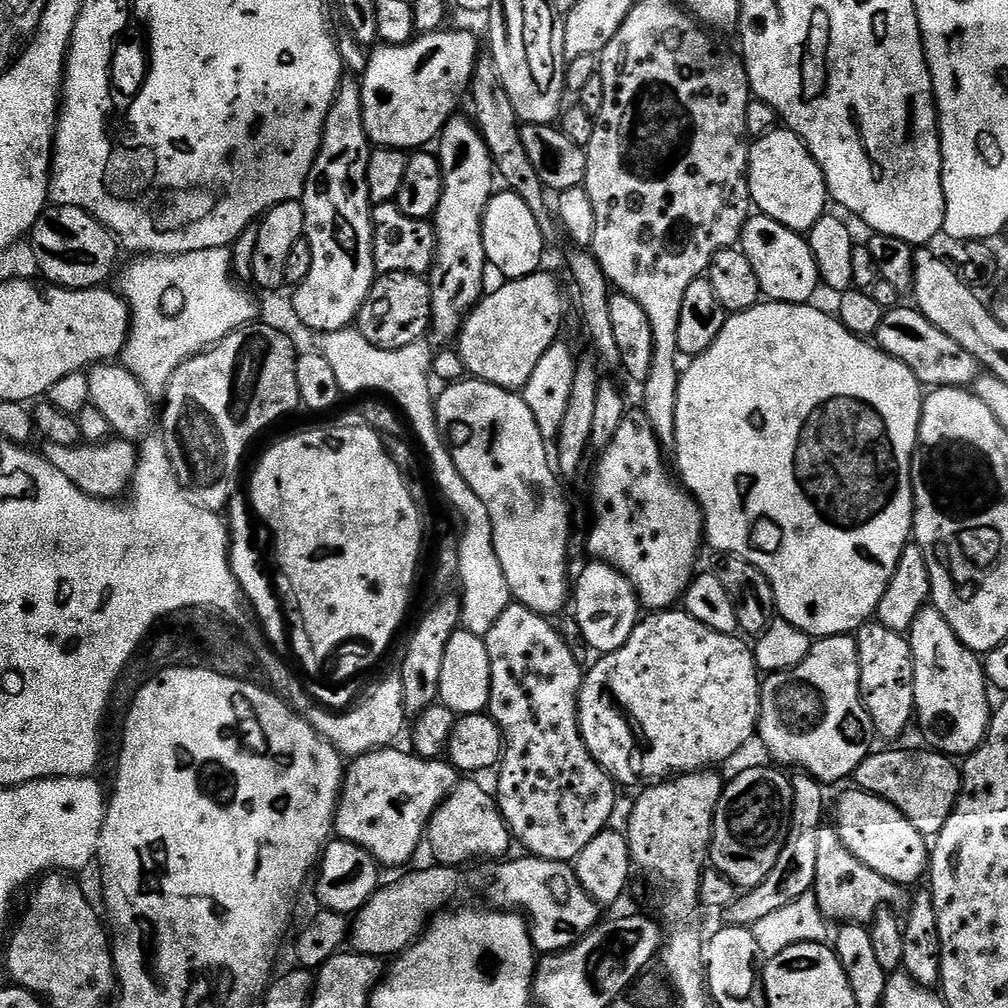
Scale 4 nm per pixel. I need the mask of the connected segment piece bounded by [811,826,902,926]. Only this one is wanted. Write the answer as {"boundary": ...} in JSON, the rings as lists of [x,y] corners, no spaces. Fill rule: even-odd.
{"boundary":[[[820,827],[818,830],[818,862],[814,865],[814,880],[811,893],[816,896],[817,908],[826,921],[833,922],[833,920],[836,920],[837,925],[871,925],[872,919],[876,917],[876,911],[885,906],[895,905],[894,902],[899,898],[900,892],[902,892],[901,885],[891,884],[886,878],[882,878],[882,874],[870,870],[870,866],[866,866],[857,856],[850,854],[844,844],[841,843],[835,827]]]}

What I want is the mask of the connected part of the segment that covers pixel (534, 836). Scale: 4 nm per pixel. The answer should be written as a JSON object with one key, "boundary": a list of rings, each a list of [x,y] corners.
{"boundary":[[[511,603],[502,614],[498,614],[498,620],[494,626],[490,626],[487,636],[484,637],[484,645],[490,654],[490,694],[488,695],[487,715],[492,717],[492,721],[500,727],[500,736],[504,739],[504,751],[498,765],[500,777],[496,780],[494,795],[496,805],[500,807],[502,818],[506,822],[509,832],[512,834],[513,841],[517,845],[521,844],[523,851],[530,856],[546,858],[547,860],[562,860],[565,862],[575,862],[578,854],[594,842],[597,834],[605,831],[609,827],[608,819],[612,816],[612,811],[616,808],[617,785],[611,776],[598,766],[598,762],[586,750],[584,739],[580,733],[580,688],[584,684],[585,673],[580,672],[580,664],[576,661],[574,653],[568,649],[568,644],[556,633],[556,628],[552,625],[553,621],[546,616],[539,616],[534,610],[527,608],[525,604]]]}

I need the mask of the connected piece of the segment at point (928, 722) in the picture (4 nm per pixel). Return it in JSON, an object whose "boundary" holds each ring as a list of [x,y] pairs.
{"boundary":[[[926,606],[918,613],[906,635],[914,662],[914,720],[917,725],[920,723],[920,732],[928,743],[925,745],[931,751],[943,752],[945,756],[953,758],[967,758],[973,755],[988,733],[988,722],[992,719],[994,711],[993,705],[988,705],[990,685],[984,674],[981,657],[971,652],[957,638],[950,622],[946,622],[946,618],[942,618],[942,614],[934,606]]]}

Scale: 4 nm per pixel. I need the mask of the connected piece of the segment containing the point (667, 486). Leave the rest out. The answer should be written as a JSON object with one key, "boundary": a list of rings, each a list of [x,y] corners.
{"boundary":[[[625,418],[621,422],[621,425],[618,426],[613,440],[595,461],[595,464],[597,463],[596,477],[592,480],[592,529],[588,532],[588,552],[592,555],[589,557],[608,564],[611,568],[617,568],[628,579],[630,586],[636,591],[637,597],[645,609],[668,610],[675,605],[672,604],[675,600],[677,603],[683,597],[684,592],[694,579],[694,573],[697,571],[697,569],[695,570],[696,555],[700,552],[700,544],[702,548],[702,513],[696,501],[692,499],[691,495],[675,479],[673,479],[674,481],[668,480],[667,474],[664,473],[664,460],[660,457],[662,445],[656,439],[656,433],[648,425],[647,419],[639,419],[631,420],[631,418]]]}

